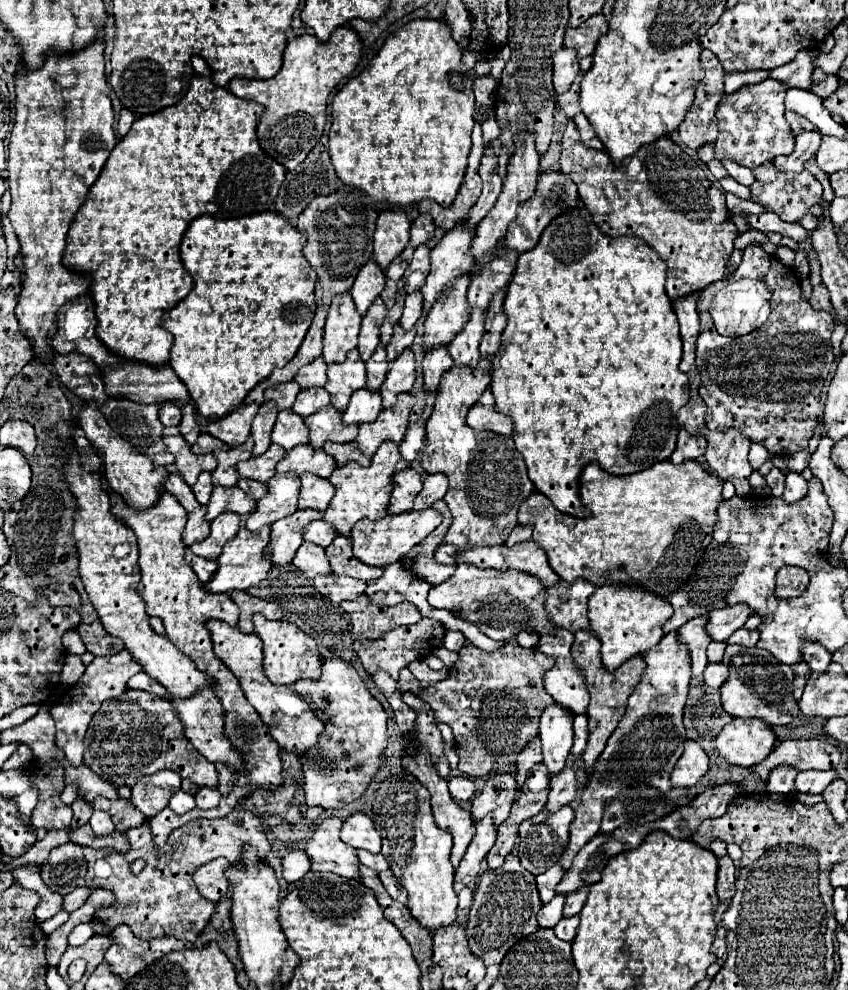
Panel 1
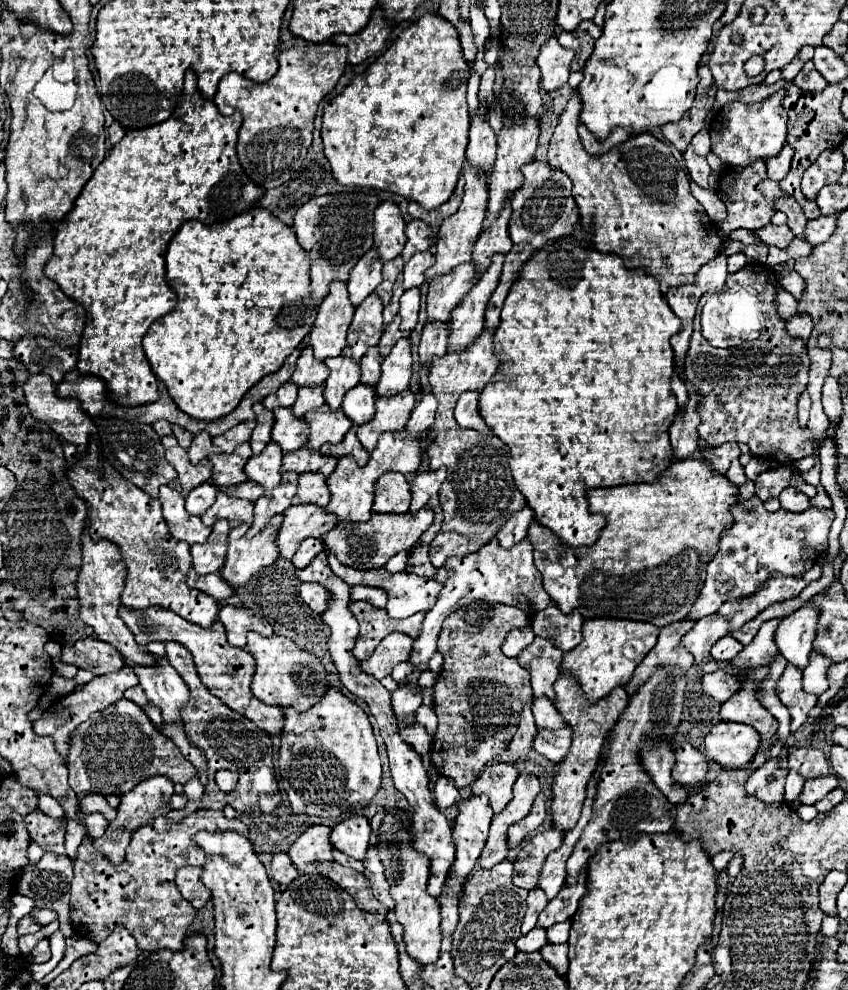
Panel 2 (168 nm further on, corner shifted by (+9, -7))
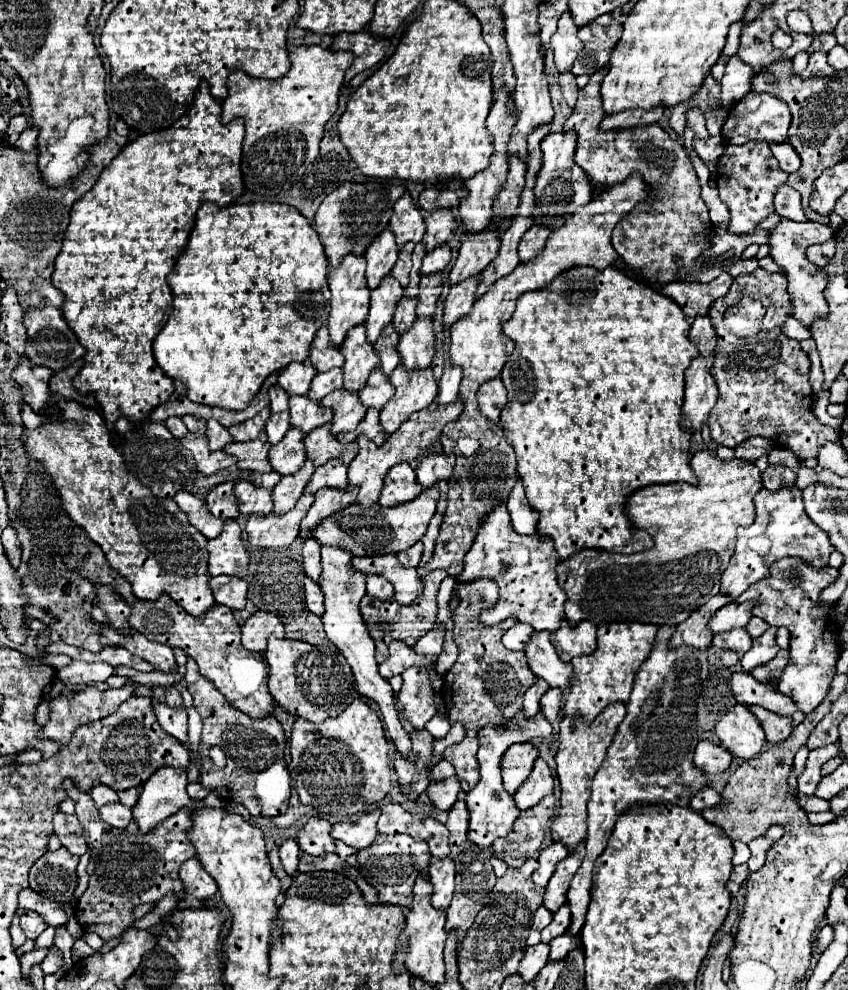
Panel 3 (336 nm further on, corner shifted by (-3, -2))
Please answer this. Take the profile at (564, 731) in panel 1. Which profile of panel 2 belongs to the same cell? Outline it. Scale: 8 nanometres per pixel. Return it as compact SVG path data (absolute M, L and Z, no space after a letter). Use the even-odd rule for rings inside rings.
M540 697L534 699L532 713L534 713L538 729L562 729L562 727L566 727L560 713L554 709L552 701L548 701L548 699L540 699Z

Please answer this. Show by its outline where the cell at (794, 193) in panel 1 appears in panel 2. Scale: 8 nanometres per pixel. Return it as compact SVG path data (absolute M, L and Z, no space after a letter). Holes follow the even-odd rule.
M762 159L752 161L748 167L724 167L722 175L720 175L720 185L716 189L716 195L720 197L720 201L724 201L726 205L726 219L716 223L716 233L720 235L720 239L728 239L728 235L736 229L760 229L764 225L770 223L770 217L774 215L772 205L776 203L778 197L782 197L784 193L780 191L778 183L766 177L766 165Z

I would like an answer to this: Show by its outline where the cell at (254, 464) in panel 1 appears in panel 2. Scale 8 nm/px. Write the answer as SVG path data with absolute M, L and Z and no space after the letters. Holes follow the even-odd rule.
M268 443L260 455L254 455L246 463L246 475L250 481L260 483L264 489L274 489L282 481L282 451L276 443Z

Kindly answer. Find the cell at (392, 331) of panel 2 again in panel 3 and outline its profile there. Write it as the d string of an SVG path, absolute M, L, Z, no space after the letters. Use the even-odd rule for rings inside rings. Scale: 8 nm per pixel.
M402 298L398 302L398 308L396 308L396 314L394 314L394 320L392 320L392 326L398 334L404 334L412 322L416 320L416 314L414 314L414 308L416 308L416 298Z

